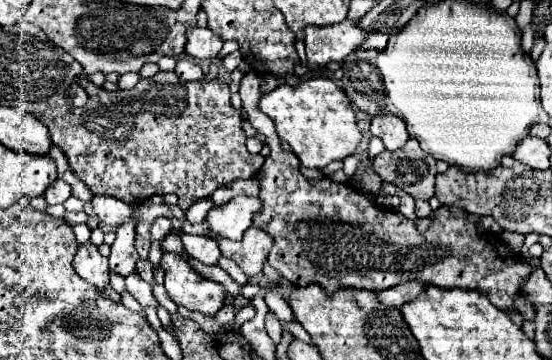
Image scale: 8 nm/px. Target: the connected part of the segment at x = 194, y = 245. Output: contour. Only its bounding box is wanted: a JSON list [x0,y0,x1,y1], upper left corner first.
[182,235,222,265]

